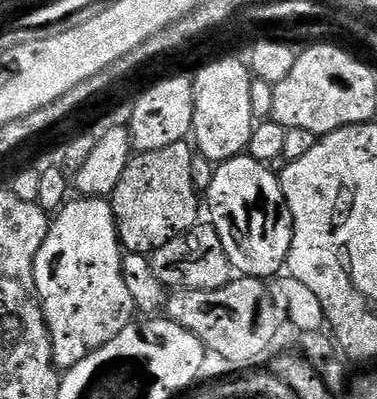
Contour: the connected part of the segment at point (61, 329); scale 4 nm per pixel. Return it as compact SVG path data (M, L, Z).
M73 197L51 219L46 240L32 265L32 275L52 341L52 360L61 371L67 372L74 364L86 360L86 356L110 344L122 328L132 325L137 308L130 296L130 288L126 288L123 263L120 234L116 230L116 217L108 198Z

